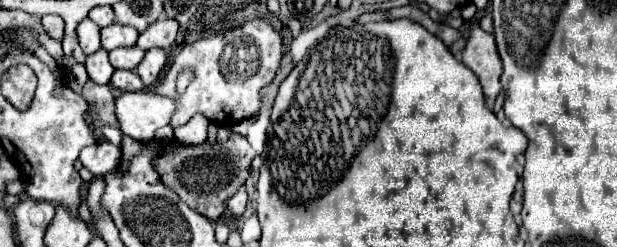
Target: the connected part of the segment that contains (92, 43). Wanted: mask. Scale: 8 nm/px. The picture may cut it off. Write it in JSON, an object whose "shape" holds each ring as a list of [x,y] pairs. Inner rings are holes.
{"shape":[[[85,18],[77,26],[77,38],[79,38],[79,44],[81,44],[81,48],[83,48],[83,52],[87,56],[93,54],[93,52],[97,52],[101,48],[101,44],[99,44],[99,28],[89,18]]]}

